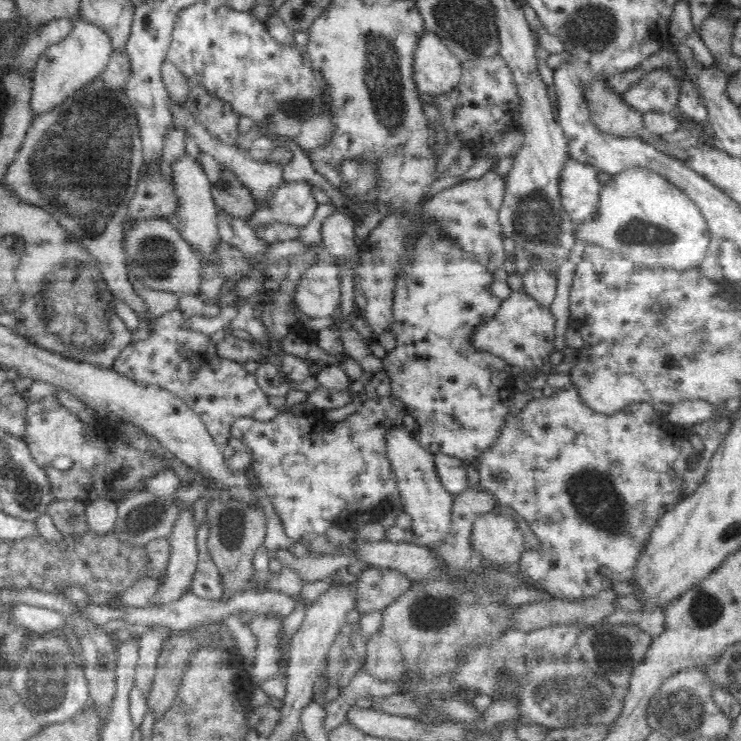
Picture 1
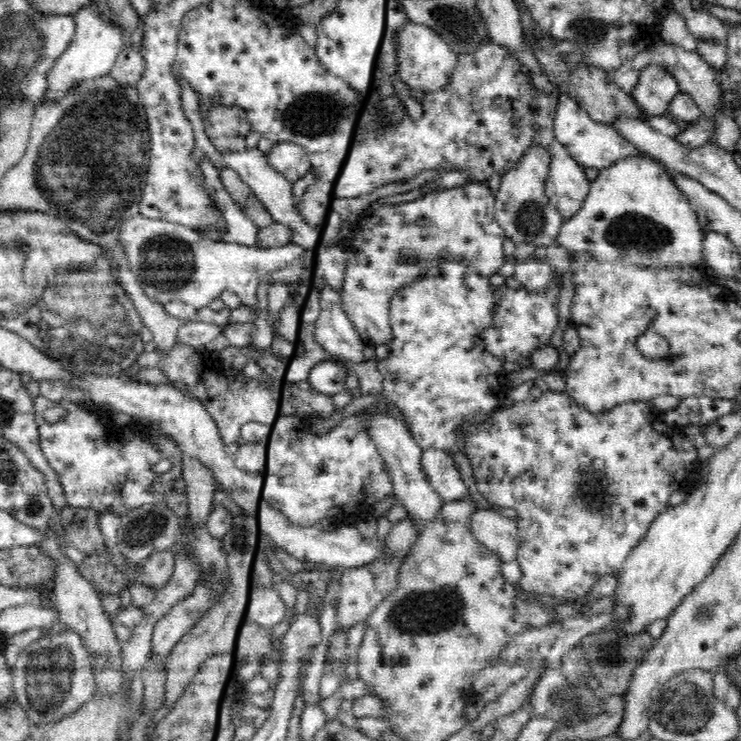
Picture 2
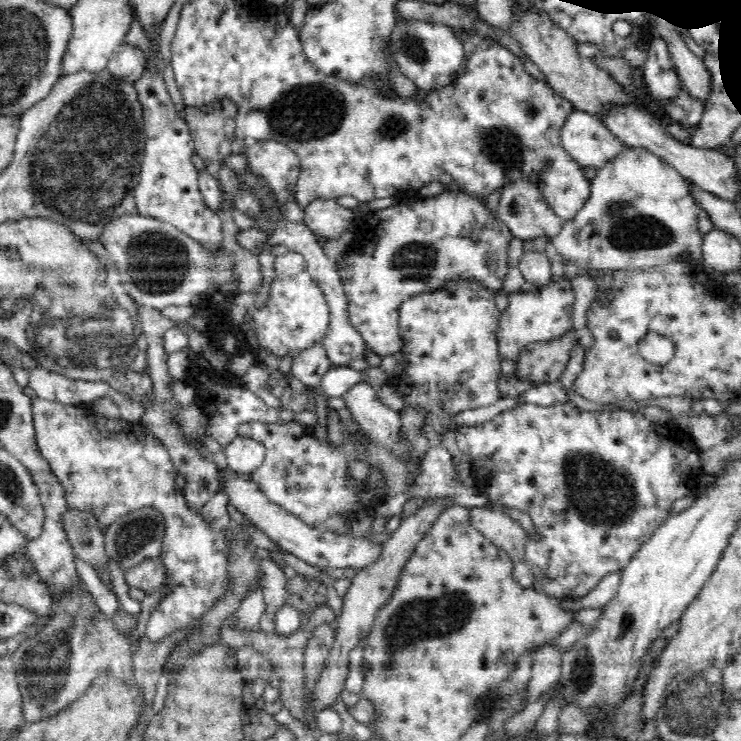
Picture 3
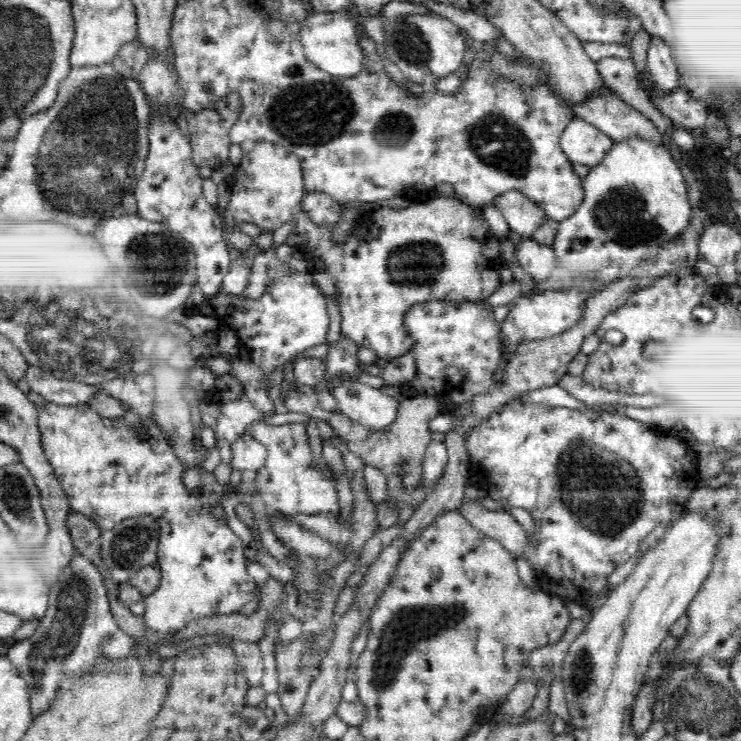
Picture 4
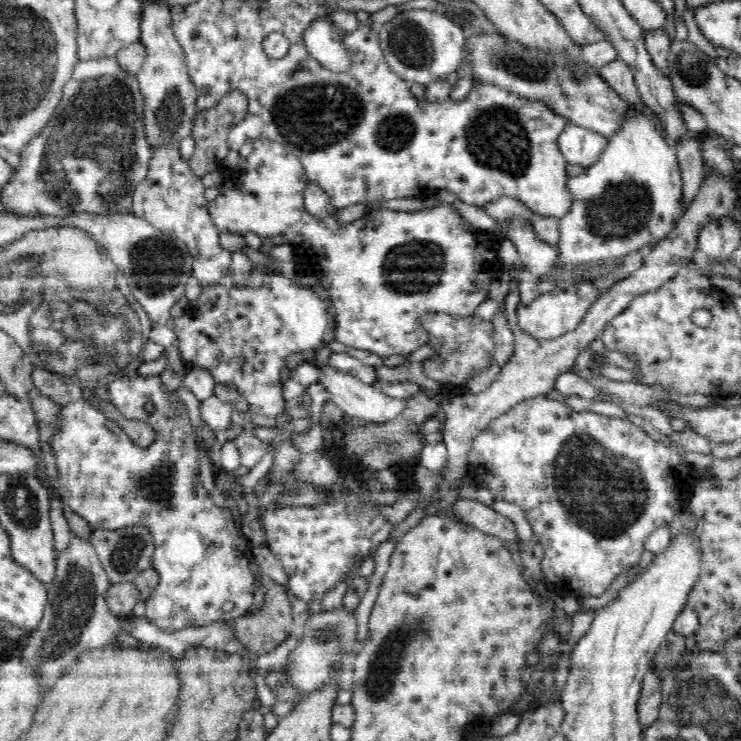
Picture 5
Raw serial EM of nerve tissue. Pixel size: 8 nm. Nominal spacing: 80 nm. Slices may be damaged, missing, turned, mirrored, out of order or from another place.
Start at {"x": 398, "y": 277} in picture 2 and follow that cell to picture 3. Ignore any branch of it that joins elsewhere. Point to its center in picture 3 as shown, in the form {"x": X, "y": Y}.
{"x": 401, "y": 251}

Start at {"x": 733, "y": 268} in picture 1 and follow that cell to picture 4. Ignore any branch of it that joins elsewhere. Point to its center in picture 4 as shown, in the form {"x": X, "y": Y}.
{"x": 719, "y": 244}

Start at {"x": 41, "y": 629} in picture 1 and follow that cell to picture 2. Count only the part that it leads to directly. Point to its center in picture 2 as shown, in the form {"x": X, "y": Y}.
{"x": 18, "y": 619}

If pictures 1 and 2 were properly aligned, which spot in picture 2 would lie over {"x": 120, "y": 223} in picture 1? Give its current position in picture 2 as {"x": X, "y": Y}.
{"x": 129, "y": 225}

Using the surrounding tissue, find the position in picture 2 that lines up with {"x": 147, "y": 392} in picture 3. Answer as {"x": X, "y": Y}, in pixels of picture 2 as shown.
{"x": 156, "y": 394}

